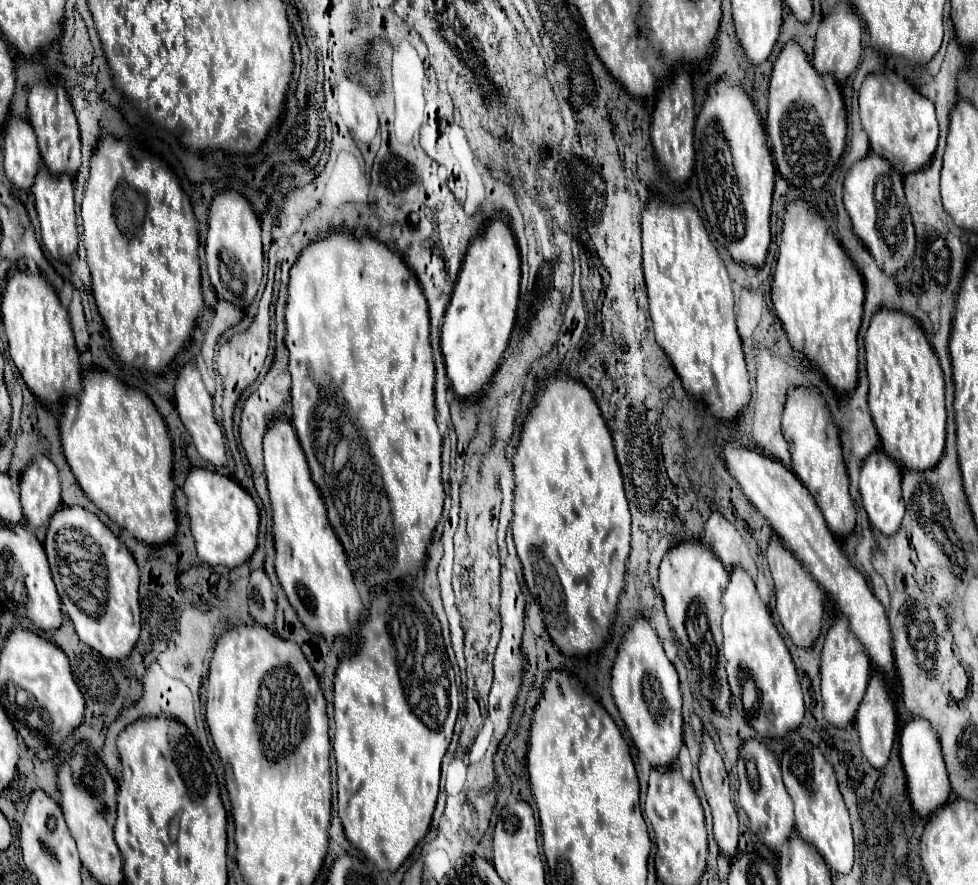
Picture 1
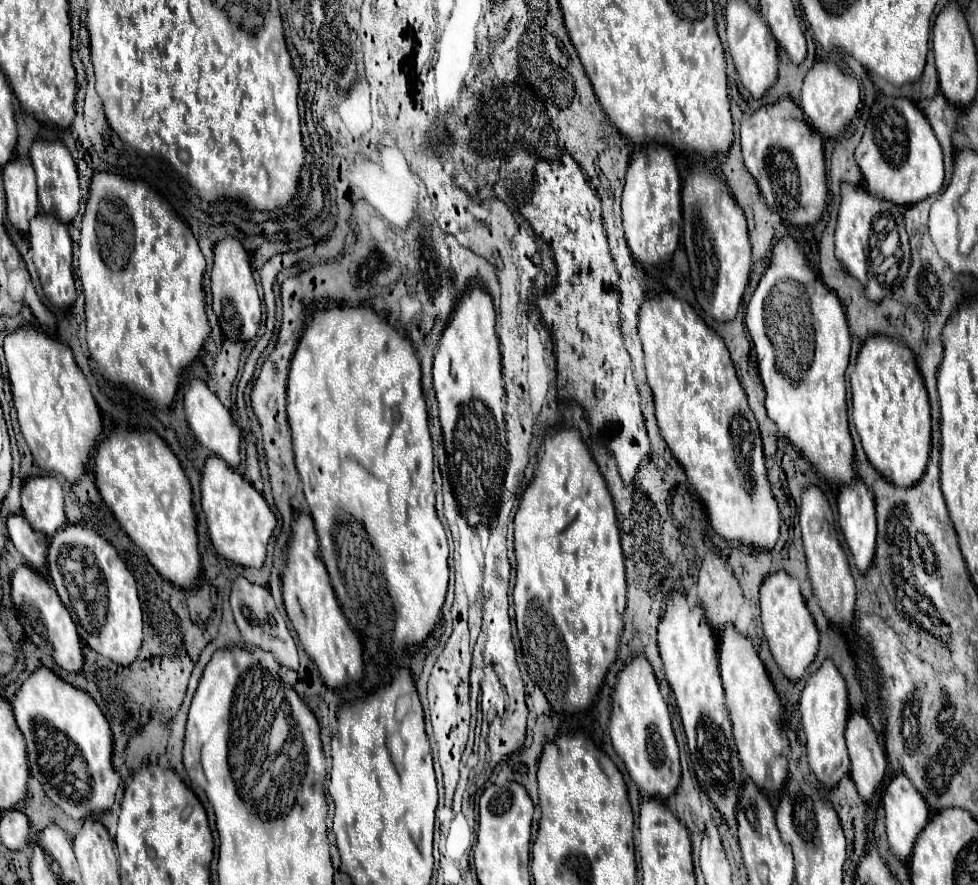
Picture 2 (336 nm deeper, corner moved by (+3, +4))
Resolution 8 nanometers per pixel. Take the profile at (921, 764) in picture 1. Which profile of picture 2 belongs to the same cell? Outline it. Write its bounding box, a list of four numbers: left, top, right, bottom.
[882,775,928,863]

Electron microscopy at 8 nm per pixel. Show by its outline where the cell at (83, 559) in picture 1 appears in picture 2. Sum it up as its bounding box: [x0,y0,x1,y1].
[48,525,142,665]

